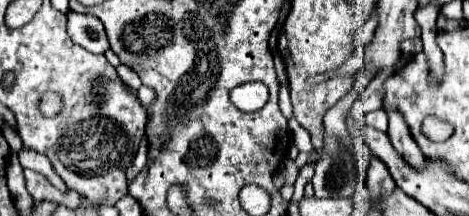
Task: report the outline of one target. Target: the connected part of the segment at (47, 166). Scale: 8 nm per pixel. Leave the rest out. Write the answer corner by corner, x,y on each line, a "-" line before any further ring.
23,146
18,153
18,158
23,168
30,168
43,174
48,181
60,189
60,191
68,191
67,185
56,174
49,159
45,155
41,155
40,153

